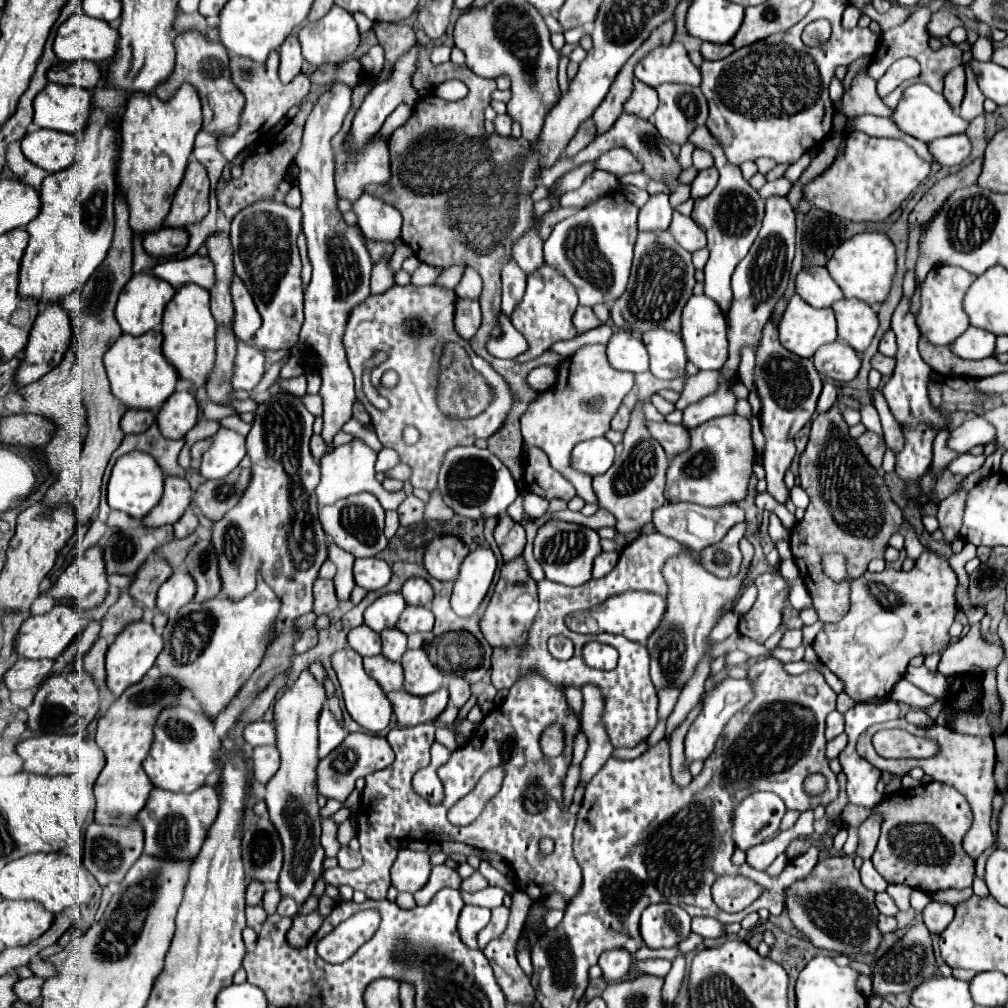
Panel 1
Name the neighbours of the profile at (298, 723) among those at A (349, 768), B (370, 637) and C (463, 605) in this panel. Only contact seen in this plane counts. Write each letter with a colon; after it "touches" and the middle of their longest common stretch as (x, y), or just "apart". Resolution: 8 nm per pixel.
A: touches (315, 778)
B: apart
C: apart

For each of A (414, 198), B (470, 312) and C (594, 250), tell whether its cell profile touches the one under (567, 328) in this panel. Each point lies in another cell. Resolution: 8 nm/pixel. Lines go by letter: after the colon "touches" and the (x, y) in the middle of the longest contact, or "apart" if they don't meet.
A: touches (531, 360)
B: apart
C: touches (566, 278)

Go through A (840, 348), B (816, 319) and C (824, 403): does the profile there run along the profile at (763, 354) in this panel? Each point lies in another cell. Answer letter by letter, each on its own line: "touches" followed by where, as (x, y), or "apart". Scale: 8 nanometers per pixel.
A: touches (816, 369)
B: touches (787, 348)
C: touches (819, 395)

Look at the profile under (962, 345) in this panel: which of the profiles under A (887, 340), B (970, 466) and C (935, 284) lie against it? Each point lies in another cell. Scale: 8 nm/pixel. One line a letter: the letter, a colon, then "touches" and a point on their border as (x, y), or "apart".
A: apart
B: apart
C: touches (958, 335)

